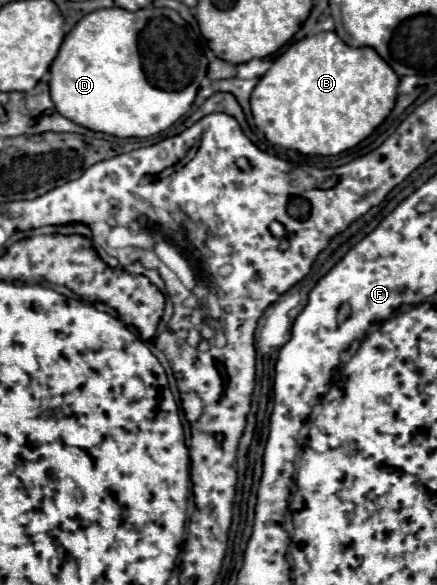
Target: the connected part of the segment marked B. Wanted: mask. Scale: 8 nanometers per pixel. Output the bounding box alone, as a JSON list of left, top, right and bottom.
[252,32,398,156]

